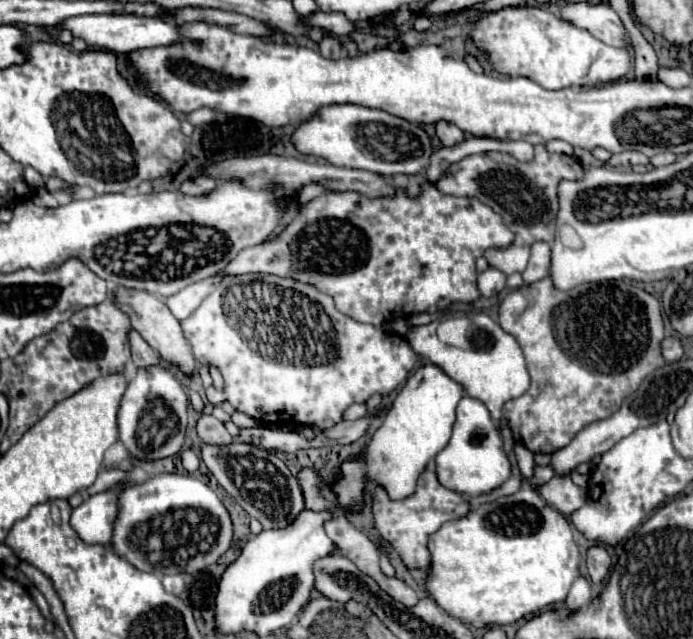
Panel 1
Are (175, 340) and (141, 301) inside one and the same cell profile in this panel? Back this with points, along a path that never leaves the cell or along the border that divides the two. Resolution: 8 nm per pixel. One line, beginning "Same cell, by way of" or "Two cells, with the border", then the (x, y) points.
Same cell, by way of (161, 319)

